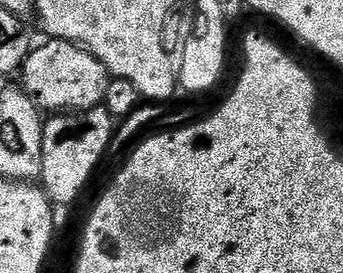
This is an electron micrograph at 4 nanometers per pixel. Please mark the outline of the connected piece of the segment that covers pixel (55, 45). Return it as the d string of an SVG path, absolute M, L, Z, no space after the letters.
M45 40L45 45L40 45L31 50L24 61L22 70L22 87L31 95L33 101L41 110L56 115L61 111L83 111L85 109L101 108L106 99L106 87L110 87L112 77L101 61L93 55L89 49L82 49L70 41Z

